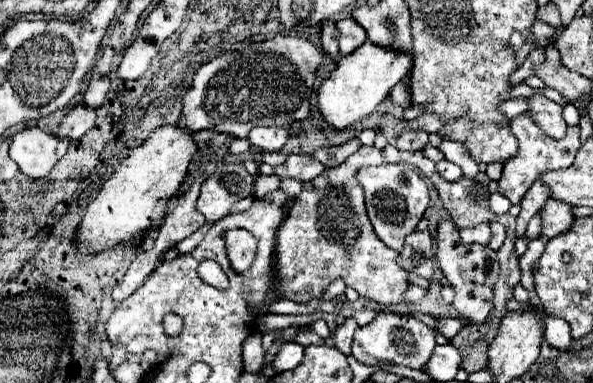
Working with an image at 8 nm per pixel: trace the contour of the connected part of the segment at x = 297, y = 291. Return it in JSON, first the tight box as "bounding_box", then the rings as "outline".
{"bounding_box":[273,145,409,305],"outline":[[[363,145],[339,167],[325,169],[319,177],[303,183],[303,191],[293,199],[277,231],[273,273],[279,297],[309,303],[317,299],[333,279],[343,279],[345,285],[369,301],[385,305],[403,301],[403,293],[409,287],[409,273],[397,265],[397,253],[375,235],[365,211],[363,187],[359,187],[355,179],[361,167],[381,163],[383,151]]]}

